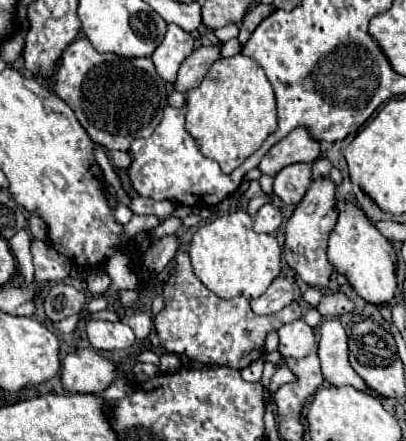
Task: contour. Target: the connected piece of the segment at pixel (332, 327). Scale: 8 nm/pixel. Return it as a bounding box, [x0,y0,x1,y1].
[319,318,389,404]

